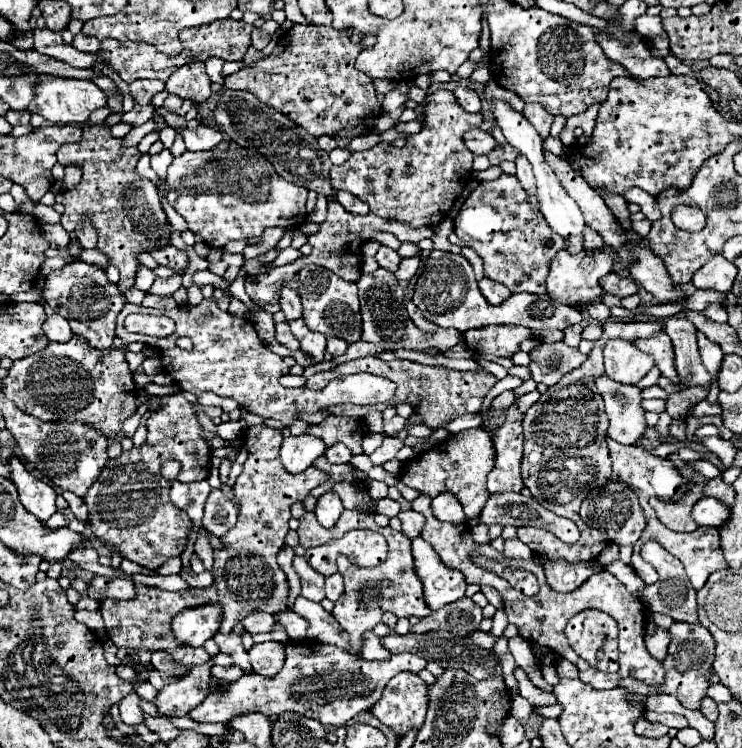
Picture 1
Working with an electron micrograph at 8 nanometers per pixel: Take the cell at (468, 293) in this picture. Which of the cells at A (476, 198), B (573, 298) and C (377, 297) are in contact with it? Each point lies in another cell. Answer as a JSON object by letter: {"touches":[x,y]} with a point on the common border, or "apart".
{"A":{"touches":[529,293]},"B":{"touches":[560,302]},"C":{"touches":[451,328]}}

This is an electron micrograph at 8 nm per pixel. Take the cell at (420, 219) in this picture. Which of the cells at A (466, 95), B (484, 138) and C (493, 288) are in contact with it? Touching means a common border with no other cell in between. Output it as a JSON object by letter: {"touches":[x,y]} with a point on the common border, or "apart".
{"A":{"touches":[461,107]},"B":{"touches":[464,142]},"C":"apart"}

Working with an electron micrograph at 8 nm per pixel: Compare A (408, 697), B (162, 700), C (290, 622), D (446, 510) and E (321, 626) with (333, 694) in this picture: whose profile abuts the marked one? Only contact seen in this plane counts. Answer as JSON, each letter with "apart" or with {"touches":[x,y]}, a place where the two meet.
{"A":{"touches":[389,681]},"B":{"touches":[200,703]},"C":{"touches":[297,640]},"D":"apart","E":{"touches":[328,644]}}

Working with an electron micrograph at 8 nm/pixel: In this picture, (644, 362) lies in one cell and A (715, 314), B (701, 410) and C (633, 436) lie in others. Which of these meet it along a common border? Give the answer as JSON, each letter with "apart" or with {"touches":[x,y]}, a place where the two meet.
{"A":"apart","B":"apart","C":{"touches":[618,381]}}

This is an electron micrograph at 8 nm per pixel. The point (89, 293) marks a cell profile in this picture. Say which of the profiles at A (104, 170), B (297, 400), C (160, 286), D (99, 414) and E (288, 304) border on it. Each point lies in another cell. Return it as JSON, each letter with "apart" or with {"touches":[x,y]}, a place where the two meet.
{"A":{"touches":[119,290]},"B":{"touches":[120,311]},"C":"apart","D":{"touches":[90,345]},"E":"apart"}

